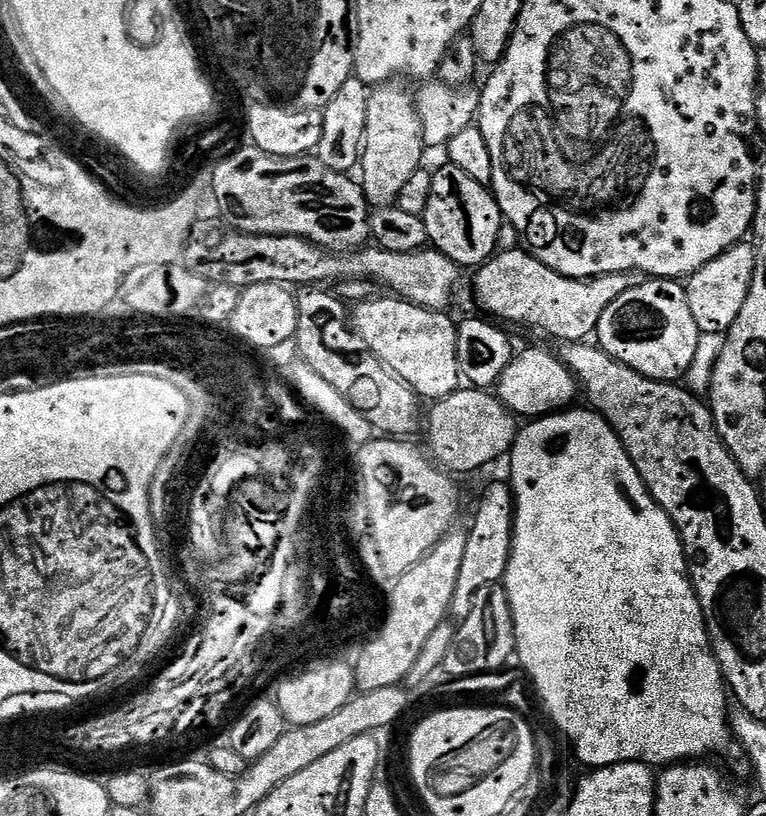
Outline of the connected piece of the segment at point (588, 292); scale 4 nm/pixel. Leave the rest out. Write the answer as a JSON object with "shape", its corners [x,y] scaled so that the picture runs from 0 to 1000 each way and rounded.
{"shape":[[[679,304],[664,309],[649,308],[642,317],[620,330],[619,338],[621,344],[617,346],[616,353],[621,357],[623,375],[632,381],[628,384],[649,393],[664,392],[668,397],[685,397],[689,402],[701,402],[702,406],[722,412],[726,419],[766,418],[777,408],[786,385],[791,385],[791,375],[796,375],[802,365],[817,360],[817,355],[838,350],[843,342],[838,333],[803,333],[790,338],[774,338],[772,343],[751,343],[718,331],[718,326],[702,321],[702,316],[693,309]]]}

